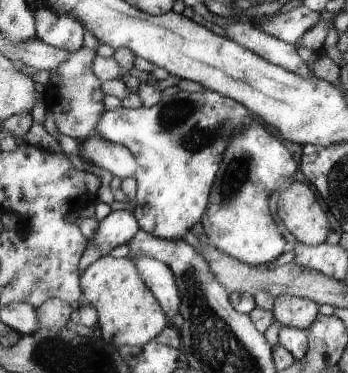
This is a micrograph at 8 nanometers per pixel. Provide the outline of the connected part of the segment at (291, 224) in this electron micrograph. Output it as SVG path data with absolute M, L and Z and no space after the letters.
M305 180L293 182L280 191L276 217L280 218L281 225L298 243L306 246L323 244L330 232L326 212L318 204L314 190Z

